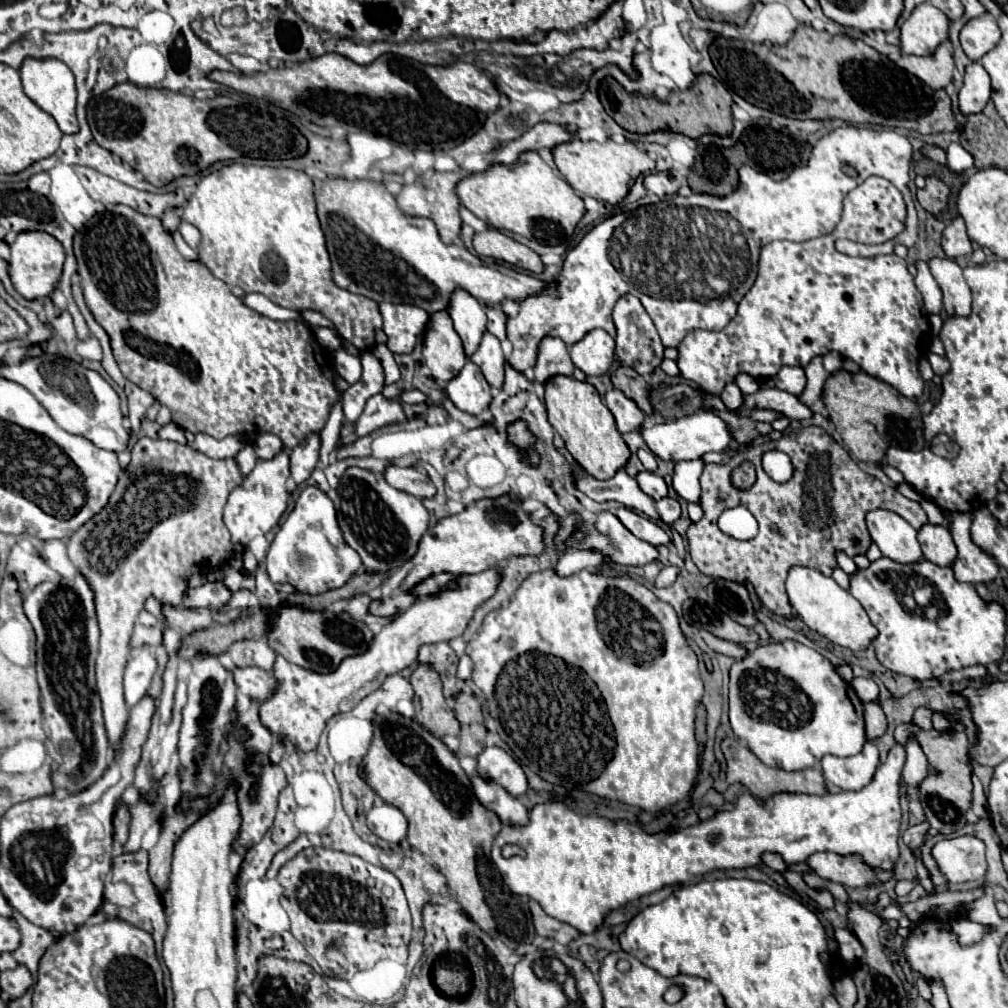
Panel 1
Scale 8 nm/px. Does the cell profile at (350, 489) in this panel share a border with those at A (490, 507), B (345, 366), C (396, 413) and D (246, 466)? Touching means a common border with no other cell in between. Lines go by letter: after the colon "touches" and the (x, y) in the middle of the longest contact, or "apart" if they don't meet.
A: touches (415, 551)
B: apart
C: apart
D: apart

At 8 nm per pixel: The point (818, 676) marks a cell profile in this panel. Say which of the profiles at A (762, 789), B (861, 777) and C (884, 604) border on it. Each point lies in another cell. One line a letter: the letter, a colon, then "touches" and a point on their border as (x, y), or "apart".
A: touches (769, 765)
B: touches (842, 756)
C: apart

